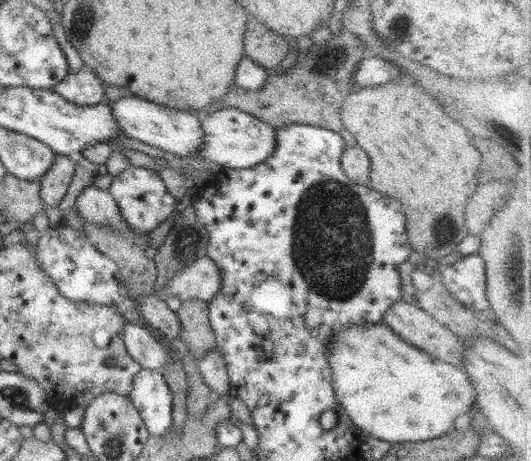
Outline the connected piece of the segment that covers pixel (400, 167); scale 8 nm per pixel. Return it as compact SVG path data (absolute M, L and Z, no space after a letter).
M388 82L348 94L341 106L340 116L344 128L356 138L357 144L367 152L369 160L372 160L372 174L368 186L402 202L410 246L432 260L452 254L458 242L466 238L464 208L468 204L468 198L476 190L476 172L482 164L480 152L472 146L466 128L452 120L438 106L432 94L428 94L420 86L404 86L402 82Z

